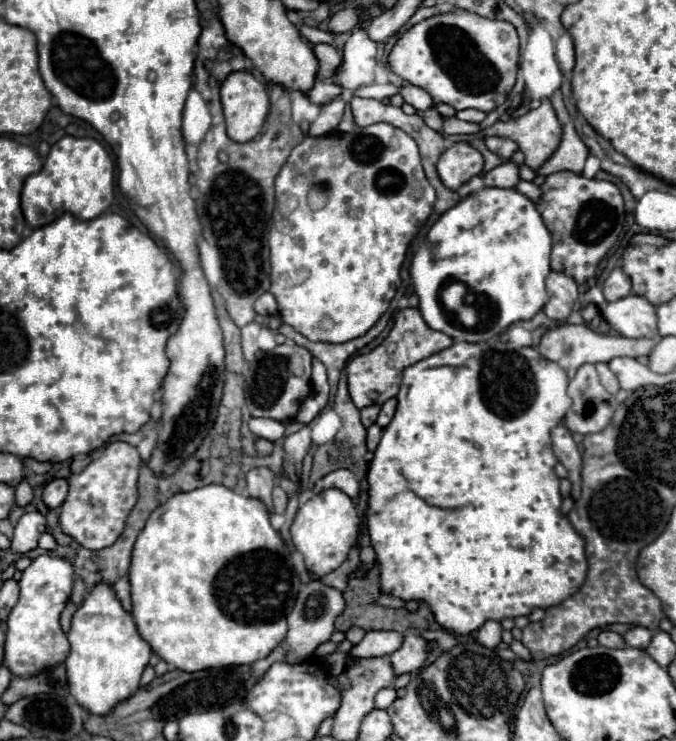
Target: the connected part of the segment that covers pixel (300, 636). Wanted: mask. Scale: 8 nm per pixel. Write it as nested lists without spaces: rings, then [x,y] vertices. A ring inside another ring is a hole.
[[[314,579],[314,581],[306,583],[300,589],[300,593],[296,597],[296,605],[294,605],[294,609],[292,609],[292,613],[288,617],[288,633],[286,633],[286,637],[276,645],[276,649],[270,655],[266,655],[266,657],[262,657],[262,659],[258,659],[254,663],[256,681],[260,681],[262,675],[268,671],[268,667],[272,663],[276,663],[276,661],[302,663],[304,659],[308,659],[320,643],[324,643],[324,641],[328,641],[332,637],[334,621],[344,611],[344,607],[346,607],[346,601],[344,601],[342,591],[338,591],[338,589],[330,587],[330,585],[324,585],[320,579]]]

